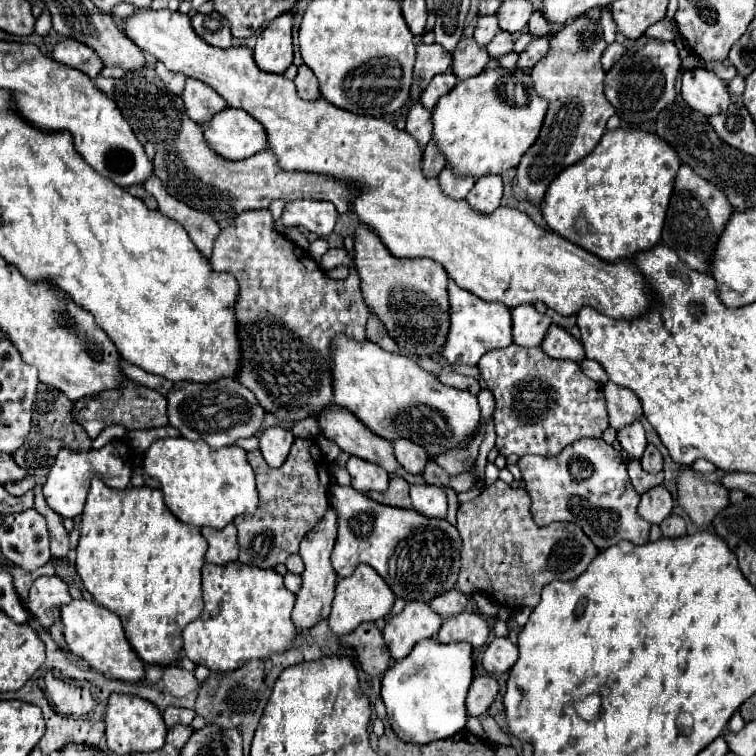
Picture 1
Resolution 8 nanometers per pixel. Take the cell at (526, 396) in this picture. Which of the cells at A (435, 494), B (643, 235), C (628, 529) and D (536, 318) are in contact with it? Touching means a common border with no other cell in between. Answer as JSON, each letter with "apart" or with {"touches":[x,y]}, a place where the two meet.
{"A":"apart","B":"apart","C":{"touches":[562,450]},"D":{"touches":[526,347]}}

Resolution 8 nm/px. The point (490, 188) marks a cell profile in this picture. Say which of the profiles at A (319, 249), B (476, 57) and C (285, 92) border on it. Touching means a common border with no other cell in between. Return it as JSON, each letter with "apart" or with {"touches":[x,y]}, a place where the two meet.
{"A":"apart","B":"apart","C":{"touches":[478,210]}}

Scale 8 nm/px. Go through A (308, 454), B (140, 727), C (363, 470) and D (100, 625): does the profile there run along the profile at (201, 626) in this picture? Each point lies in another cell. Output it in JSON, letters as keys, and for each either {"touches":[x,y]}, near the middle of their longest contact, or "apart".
{"A":{"touches":[255,566]},"B":"apart","C":"apart","D":"apart"}

